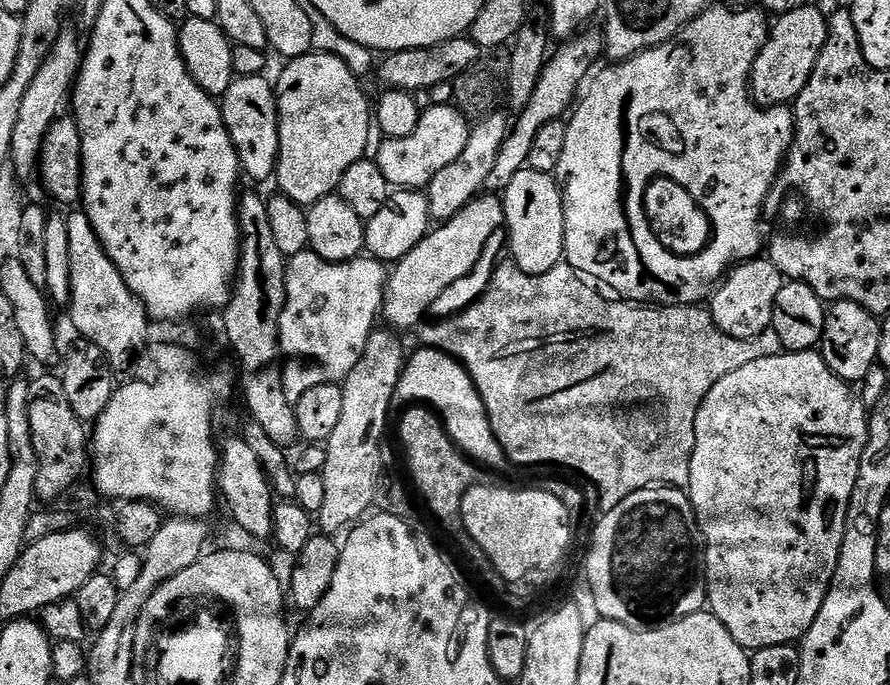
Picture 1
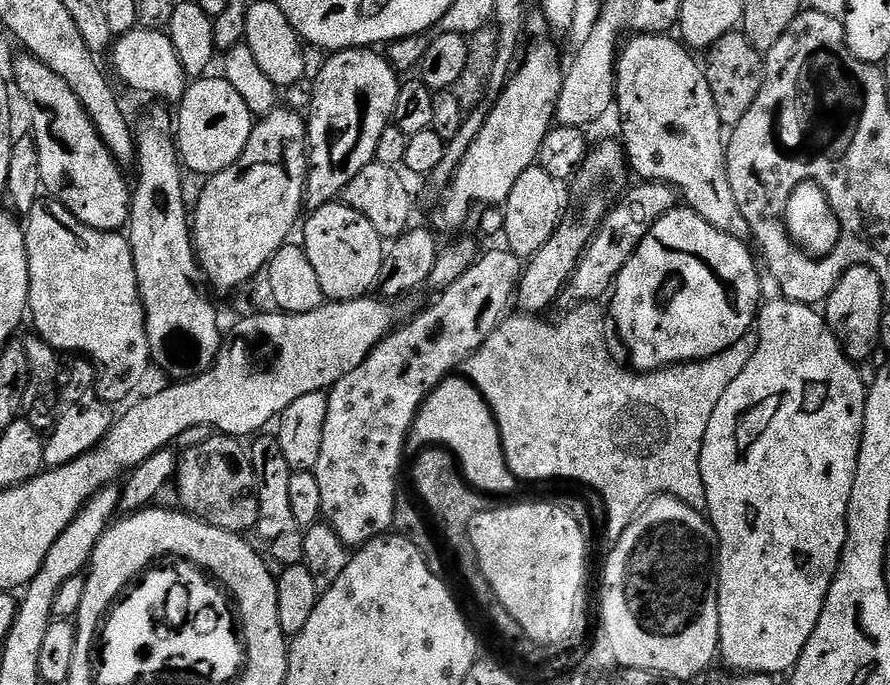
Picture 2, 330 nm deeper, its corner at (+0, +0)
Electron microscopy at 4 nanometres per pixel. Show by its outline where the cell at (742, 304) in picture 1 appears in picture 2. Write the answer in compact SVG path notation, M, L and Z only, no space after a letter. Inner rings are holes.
M669 207L648 225L640 243L616 273L610 289L611 323L612 320L616 323L621 342L640 366L660 366L681 358L703 358L728 348L753 327L762 304L760 272L756 269L754 252L752 257L739 235L716 228L693 207L683 207Z

